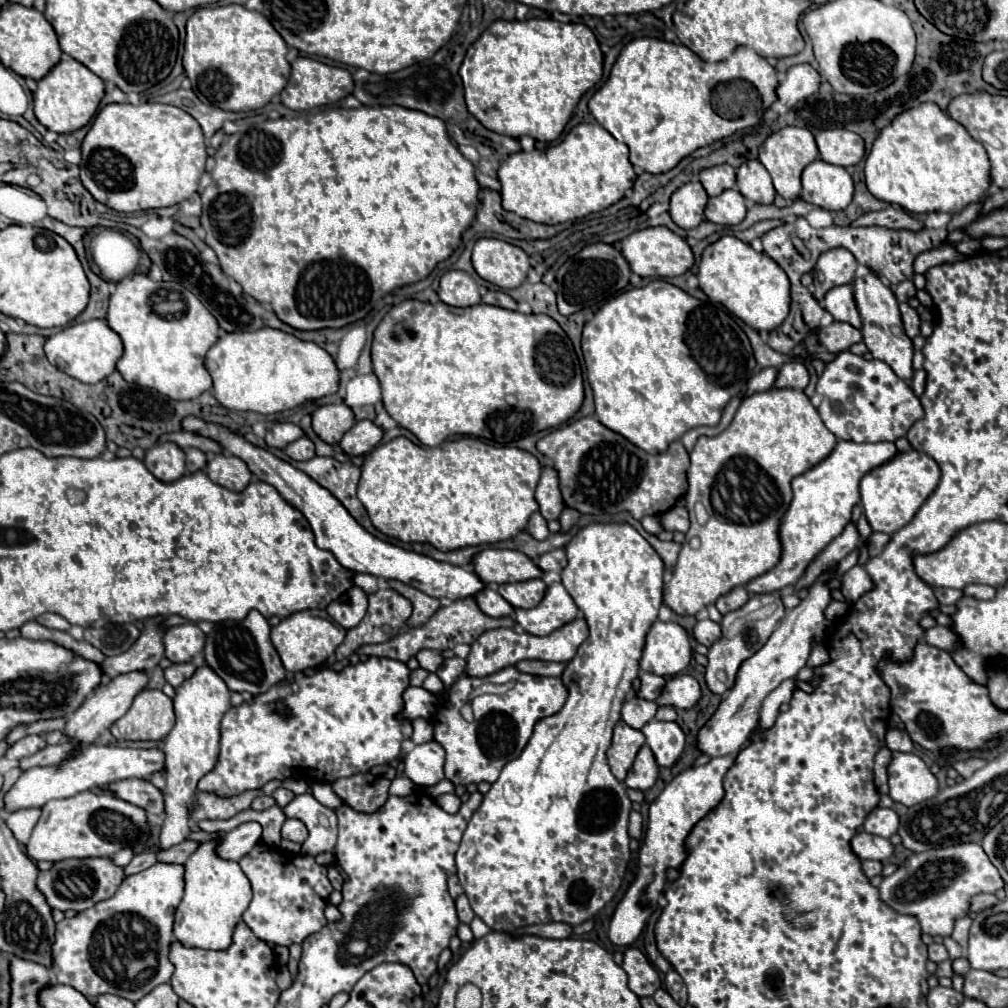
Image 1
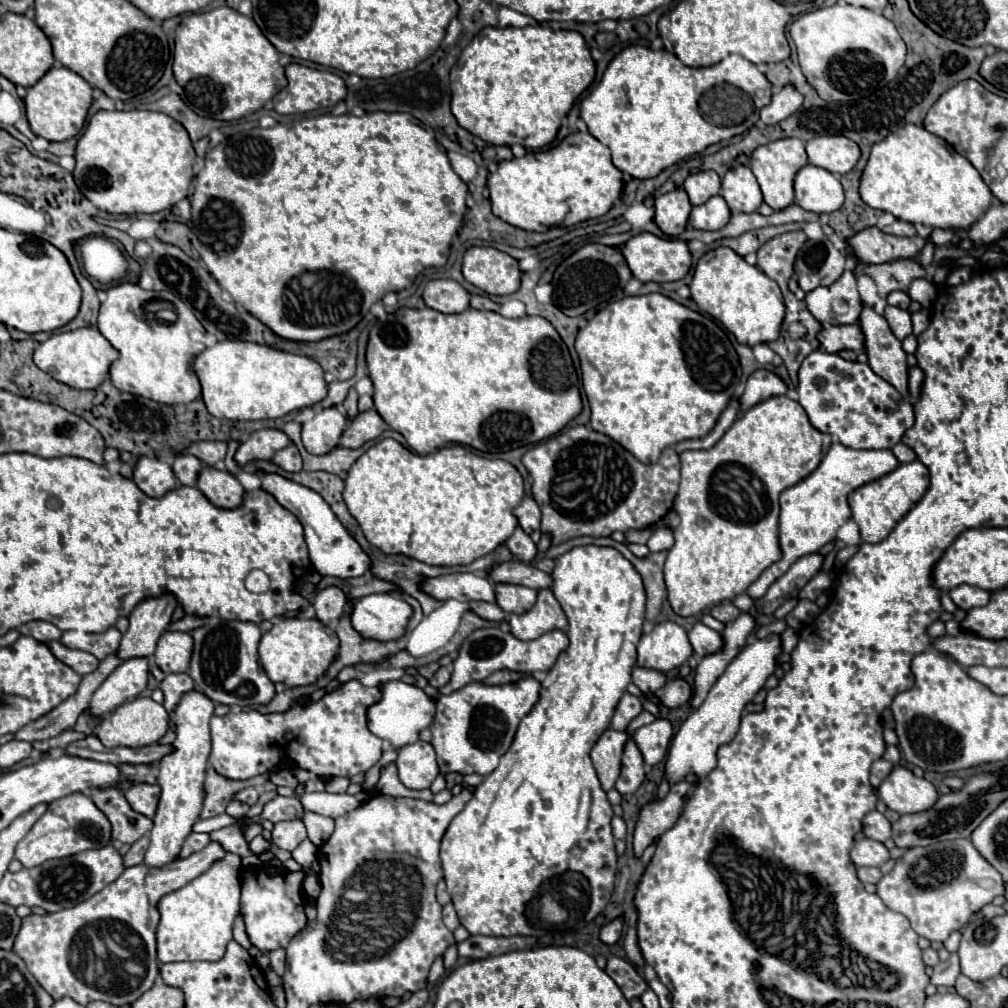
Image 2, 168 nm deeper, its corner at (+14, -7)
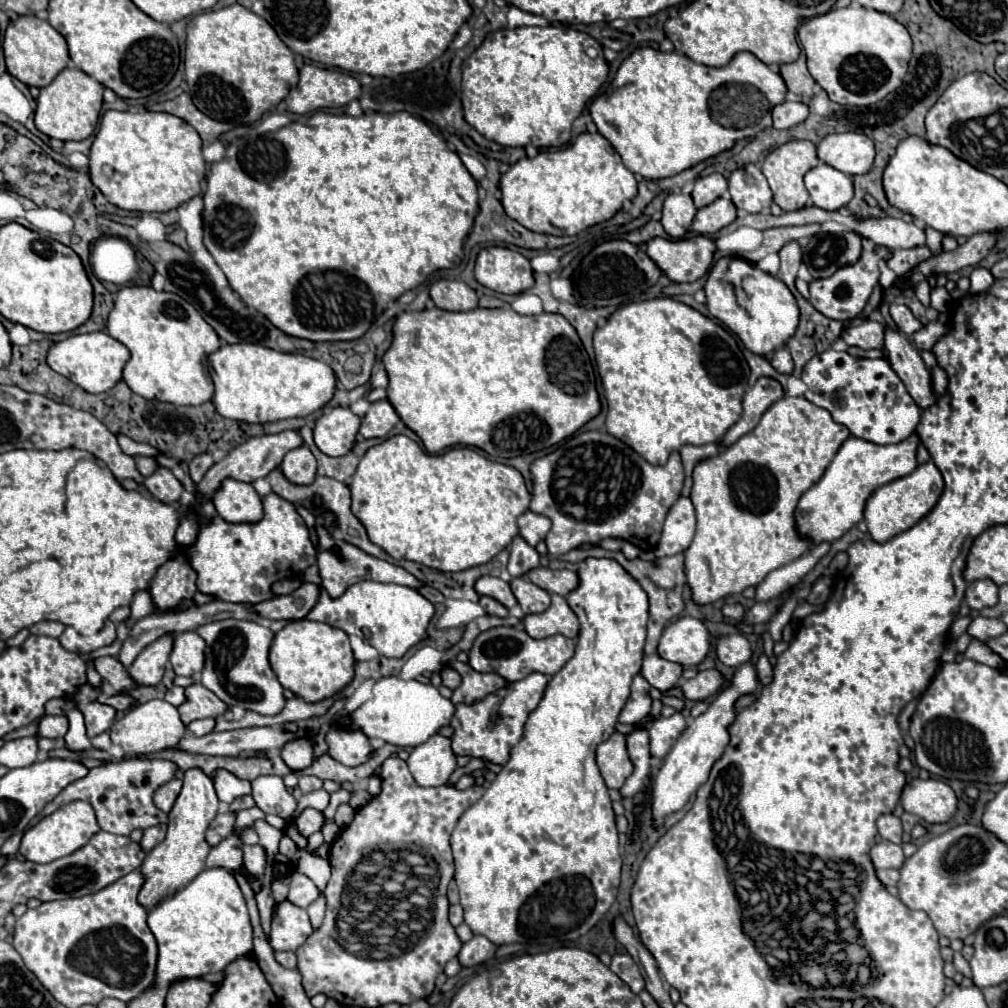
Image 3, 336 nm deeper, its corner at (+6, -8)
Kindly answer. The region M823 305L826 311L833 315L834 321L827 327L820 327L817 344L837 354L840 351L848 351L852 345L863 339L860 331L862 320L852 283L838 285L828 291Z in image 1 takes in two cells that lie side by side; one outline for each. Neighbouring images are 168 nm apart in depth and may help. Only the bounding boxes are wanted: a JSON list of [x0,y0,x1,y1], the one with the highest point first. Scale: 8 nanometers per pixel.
[[823,283,862,329],[817,321,863,354]]

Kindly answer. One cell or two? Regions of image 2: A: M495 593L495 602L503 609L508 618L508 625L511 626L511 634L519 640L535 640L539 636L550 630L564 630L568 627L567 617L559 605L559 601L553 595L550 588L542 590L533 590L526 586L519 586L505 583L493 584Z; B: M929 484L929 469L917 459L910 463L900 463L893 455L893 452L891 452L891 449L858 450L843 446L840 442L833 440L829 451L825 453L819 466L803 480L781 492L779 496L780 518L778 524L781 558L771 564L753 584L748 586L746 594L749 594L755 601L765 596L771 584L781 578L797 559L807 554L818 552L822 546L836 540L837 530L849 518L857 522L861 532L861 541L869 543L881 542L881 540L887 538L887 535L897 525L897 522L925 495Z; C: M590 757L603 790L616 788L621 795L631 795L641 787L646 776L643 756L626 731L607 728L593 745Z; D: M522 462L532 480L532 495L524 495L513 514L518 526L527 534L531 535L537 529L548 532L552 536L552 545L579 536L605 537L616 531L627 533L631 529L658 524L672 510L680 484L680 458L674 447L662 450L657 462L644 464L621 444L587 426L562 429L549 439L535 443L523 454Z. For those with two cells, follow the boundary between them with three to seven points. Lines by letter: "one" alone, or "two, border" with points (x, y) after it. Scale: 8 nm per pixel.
A: two, border (538, 591), (534, 604), (528, 610), (523, 613), (511, 612), (509, 614)
B: two, border (900, 463), (887, 473), (859, 485), (847, 495), (847, 503), (852, 517)
C: two, border (629, 736), (622, 751), (615, 787)
D: two, border (532, 494), (541, 512), (540, 528)

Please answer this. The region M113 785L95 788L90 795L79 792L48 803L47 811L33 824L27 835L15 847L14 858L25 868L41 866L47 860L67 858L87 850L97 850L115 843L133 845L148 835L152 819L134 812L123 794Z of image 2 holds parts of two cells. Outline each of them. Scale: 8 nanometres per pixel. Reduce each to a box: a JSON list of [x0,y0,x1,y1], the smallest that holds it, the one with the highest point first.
[[90,785,153,845],[14,792,114,868]]

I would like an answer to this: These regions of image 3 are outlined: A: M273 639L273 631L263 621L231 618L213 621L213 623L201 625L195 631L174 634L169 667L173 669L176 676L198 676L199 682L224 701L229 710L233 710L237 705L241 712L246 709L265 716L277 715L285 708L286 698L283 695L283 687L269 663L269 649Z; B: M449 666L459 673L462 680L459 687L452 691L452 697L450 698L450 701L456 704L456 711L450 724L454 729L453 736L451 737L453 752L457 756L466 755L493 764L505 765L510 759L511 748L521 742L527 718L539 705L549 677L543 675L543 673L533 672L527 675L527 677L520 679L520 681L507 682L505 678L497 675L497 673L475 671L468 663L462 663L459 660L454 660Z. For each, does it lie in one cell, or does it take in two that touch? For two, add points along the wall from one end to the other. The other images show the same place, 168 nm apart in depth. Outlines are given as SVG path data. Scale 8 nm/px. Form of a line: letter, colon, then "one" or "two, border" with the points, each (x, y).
A: two, border (194, 631), (204, 640), (205, 644), (204, 665), (198, 676)
B: two, border (508, 682), (505, 686), (471, 704), (456, 704)

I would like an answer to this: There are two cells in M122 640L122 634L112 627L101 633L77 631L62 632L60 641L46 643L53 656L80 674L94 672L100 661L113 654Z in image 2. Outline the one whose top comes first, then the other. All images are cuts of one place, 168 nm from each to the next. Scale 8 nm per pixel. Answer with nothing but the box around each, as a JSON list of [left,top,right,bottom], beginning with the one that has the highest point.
[[60,627,122,660],[45,641,100,677]]

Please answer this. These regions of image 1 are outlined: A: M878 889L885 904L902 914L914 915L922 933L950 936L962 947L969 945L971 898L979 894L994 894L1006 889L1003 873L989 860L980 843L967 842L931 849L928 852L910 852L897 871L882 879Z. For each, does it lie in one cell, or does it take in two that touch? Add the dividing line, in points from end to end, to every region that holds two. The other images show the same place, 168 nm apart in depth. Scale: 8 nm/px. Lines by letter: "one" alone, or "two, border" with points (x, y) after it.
A: two, border (969, 915), (962, 916), (954, 923), (950, 935)

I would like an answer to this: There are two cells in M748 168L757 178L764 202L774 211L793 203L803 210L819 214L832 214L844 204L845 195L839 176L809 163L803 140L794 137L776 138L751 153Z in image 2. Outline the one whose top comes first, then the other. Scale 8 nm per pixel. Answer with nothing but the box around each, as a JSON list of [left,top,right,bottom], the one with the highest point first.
[[748,137,808,211],[794,163,845,215]]

